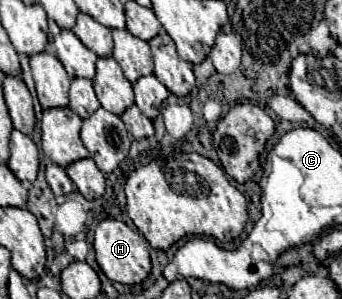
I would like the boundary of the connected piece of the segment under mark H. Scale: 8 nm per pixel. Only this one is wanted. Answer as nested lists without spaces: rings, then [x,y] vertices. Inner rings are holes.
[[[117,219],[101,221],[97,225],[97,229],[95,229],[93,247],[95,247],[95,255],[97,255],[97,263],[99,263],[101,271],[111,281],[141,283],[149,275],[149,271],[151,271],[149,253],[147,253],[147,247],[145,247],[141,235],[135,233],[133,229],[129,229],[123,221],[117,221]]]

